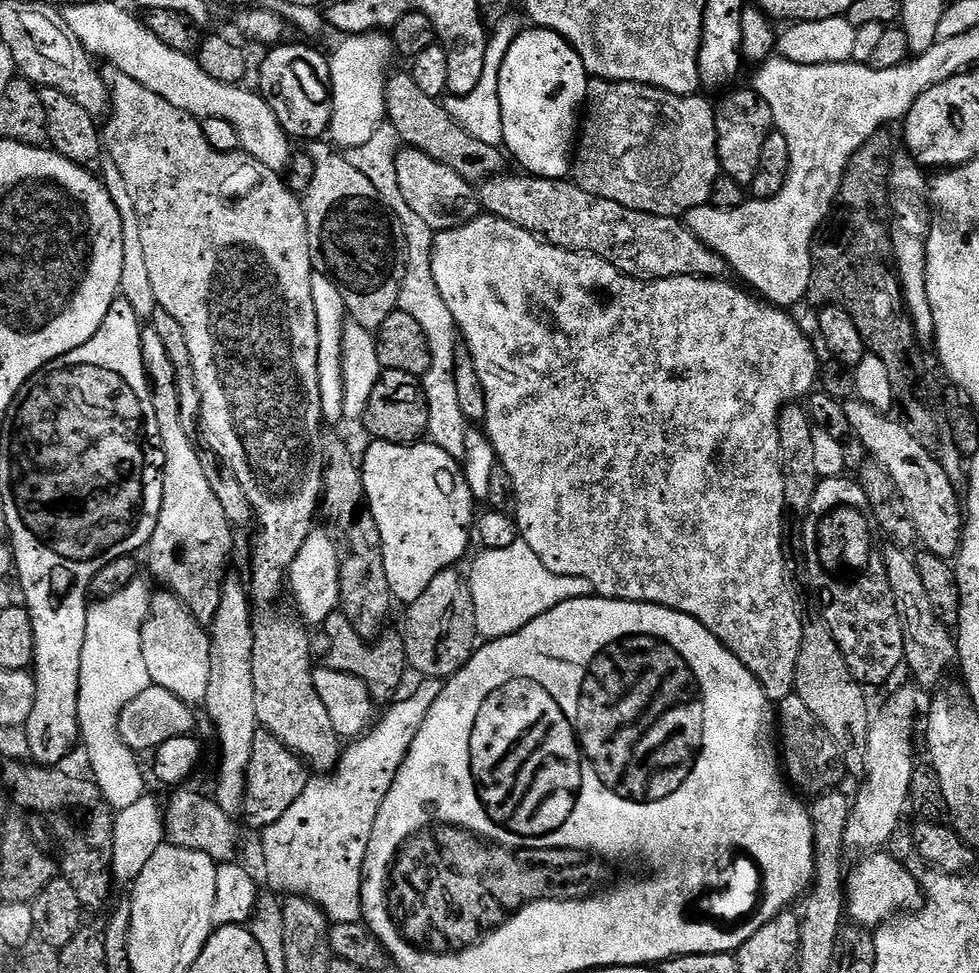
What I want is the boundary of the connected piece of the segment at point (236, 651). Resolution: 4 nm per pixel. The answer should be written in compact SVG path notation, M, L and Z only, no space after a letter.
M225 575L224 593L210 625L210 686L206 709L209 718L216 723L216 736L220 739L220 773L216 776L214 799L229 814L239 813L244 807L250 754L254 754L254 734L260 728L258 706L254 706L252 673L253 611L245 581L243 584L236 576Z

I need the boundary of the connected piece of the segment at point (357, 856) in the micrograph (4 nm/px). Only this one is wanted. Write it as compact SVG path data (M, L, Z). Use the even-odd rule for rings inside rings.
M424 678L419 682L421 684L405 700L397 699L391 705L393 708L389 710L388 716L381 718L380 725L378 720L371 731L351 741L351 745L341 751L340 761L331 774L320 774L309 779L298 802L294 802L294 806L290 806L290 810L286 810L278 822L263 829L260 848L264 851L264 868L268 871L269 882L283 894L304 896L314 901L328 915L332 924L359 923L363 919L361 886L374 818L378 818L378 810L393 785L404 756L410 750L426 714L430 714L430 706L434 706L442 687L441 681L436 678Z

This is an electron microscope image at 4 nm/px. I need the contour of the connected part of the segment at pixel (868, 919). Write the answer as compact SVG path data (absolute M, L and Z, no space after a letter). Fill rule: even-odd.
M879 850L865 855L861 859L864 861L852 873L847 873L846 912L853 925L875 930L881 924L891 921L897 913L904 914L919 909L925 901L919 879L915 875L912 877L894 857L887 856L886 853L887 851Z

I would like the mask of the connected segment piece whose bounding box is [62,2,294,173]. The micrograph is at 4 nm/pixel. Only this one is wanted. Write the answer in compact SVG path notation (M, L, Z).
M93 2L90 6L65 8L64 16L62 12L64 27L93 57L101 56L109 60L115 71L134 78L134 82L140 82L146 86L146 90L154 90L158 98L166 98L170 106L178 106L178 110L186 110L186 114L201 121L222 118L230 122L230 126L238 130L240 148L262 162L262 166L279 173L289 167L294 155L293 141L259 91L252 89L251 92L248 86L227 84L218 82L218 78L210 78L195 55L170 49L154 36L141 19L135 20L126 9L116 4Z

